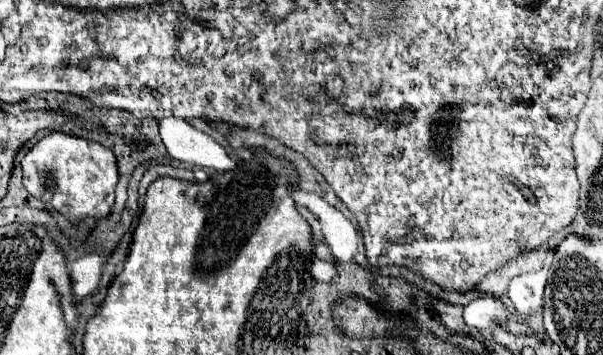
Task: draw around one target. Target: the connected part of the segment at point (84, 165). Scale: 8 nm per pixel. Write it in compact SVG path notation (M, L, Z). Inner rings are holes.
M51 133L29 149L21 165L23 187L39 201L51 205L73 225L83 223L87 217L93 217L95 221L109 217L109 211L115 203L119 171L113 151L101 143L65 133Z

